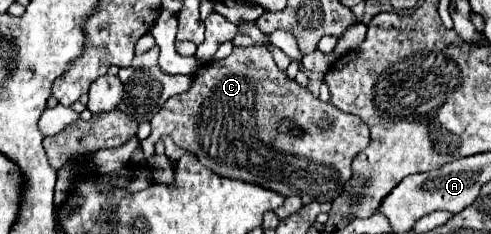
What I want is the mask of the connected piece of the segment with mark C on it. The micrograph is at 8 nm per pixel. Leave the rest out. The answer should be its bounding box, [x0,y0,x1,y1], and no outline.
[140,45,370,205]

